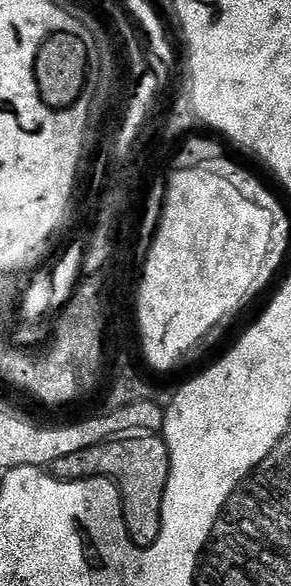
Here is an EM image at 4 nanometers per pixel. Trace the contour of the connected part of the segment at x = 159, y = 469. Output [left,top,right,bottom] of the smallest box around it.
[53,430,171,548]

